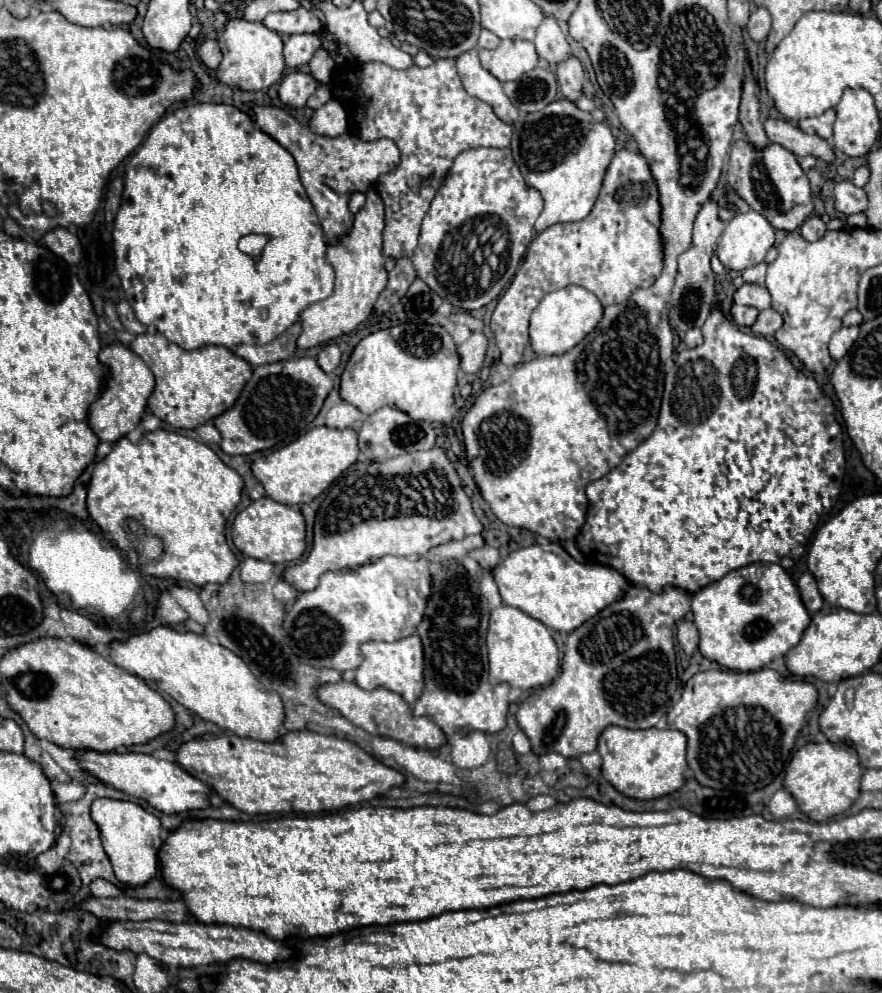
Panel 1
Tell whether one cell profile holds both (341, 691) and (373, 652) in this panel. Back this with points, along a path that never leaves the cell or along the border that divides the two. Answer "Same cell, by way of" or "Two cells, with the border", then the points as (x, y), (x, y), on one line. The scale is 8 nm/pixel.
Two cells, with the border (354, 681), (361, 689), (366, 689), (367, 691), (379, 687), (394, 691), (401, 695), (408, 703)

